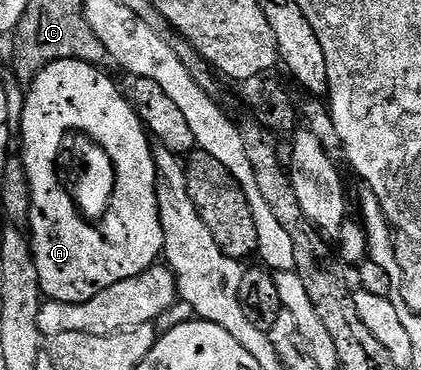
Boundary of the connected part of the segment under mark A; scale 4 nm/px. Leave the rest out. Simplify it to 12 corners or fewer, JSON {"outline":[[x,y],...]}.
{"outline":[[96,64],[28,85],[42,297],[162,259],[154,145]]}

